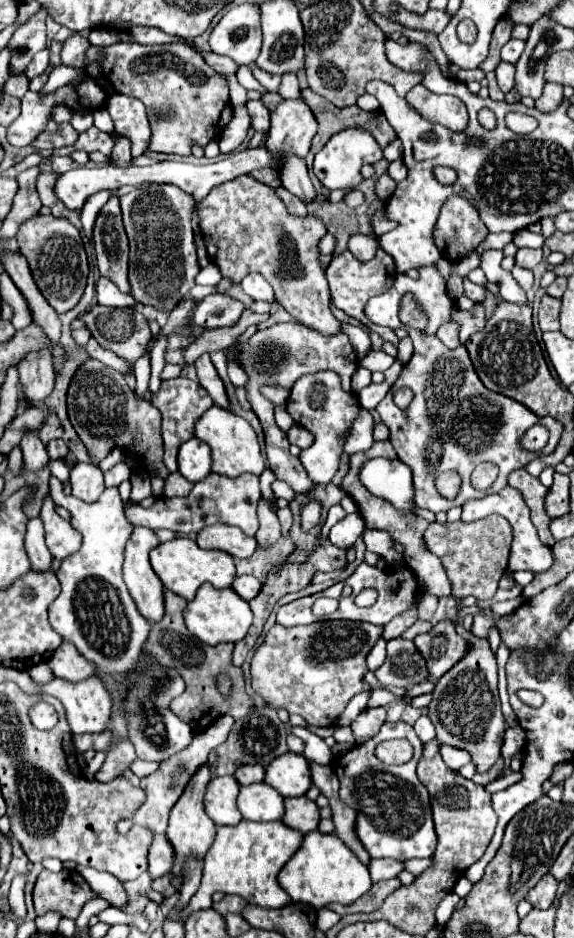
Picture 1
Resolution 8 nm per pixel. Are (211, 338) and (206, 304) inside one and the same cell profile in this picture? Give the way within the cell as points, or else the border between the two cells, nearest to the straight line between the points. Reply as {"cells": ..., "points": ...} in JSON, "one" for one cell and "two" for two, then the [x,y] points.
{"cells":"two","points":[[202,328],[217,329],[233,327],[240,320],[240,317],[246,310]]}

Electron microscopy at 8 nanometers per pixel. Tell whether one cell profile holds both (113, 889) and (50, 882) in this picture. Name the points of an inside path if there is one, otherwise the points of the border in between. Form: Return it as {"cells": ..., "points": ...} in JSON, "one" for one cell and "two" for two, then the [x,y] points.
{"cells":"two","points":[[76,870],[88,882],[88,885],[92,888],[92,891],[96,893],[97,897]]}

